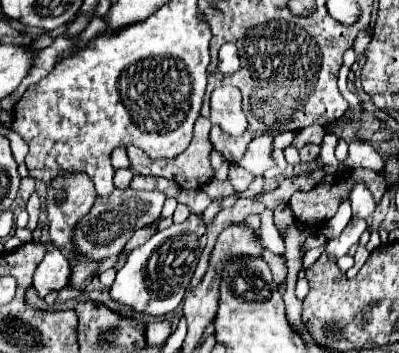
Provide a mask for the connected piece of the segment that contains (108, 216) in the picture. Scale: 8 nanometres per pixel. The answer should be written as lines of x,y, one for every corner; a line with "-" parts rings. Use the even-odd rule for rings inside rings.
131,187
123,191
117,189
107,199
97,197
95,207
79,221
79,227
75,229
75,247
79,247
79,251
83,251
83,255
89,259
107,259
111,255
119,255
139,227
159,219
163,203
165,195
161,191
135,191

